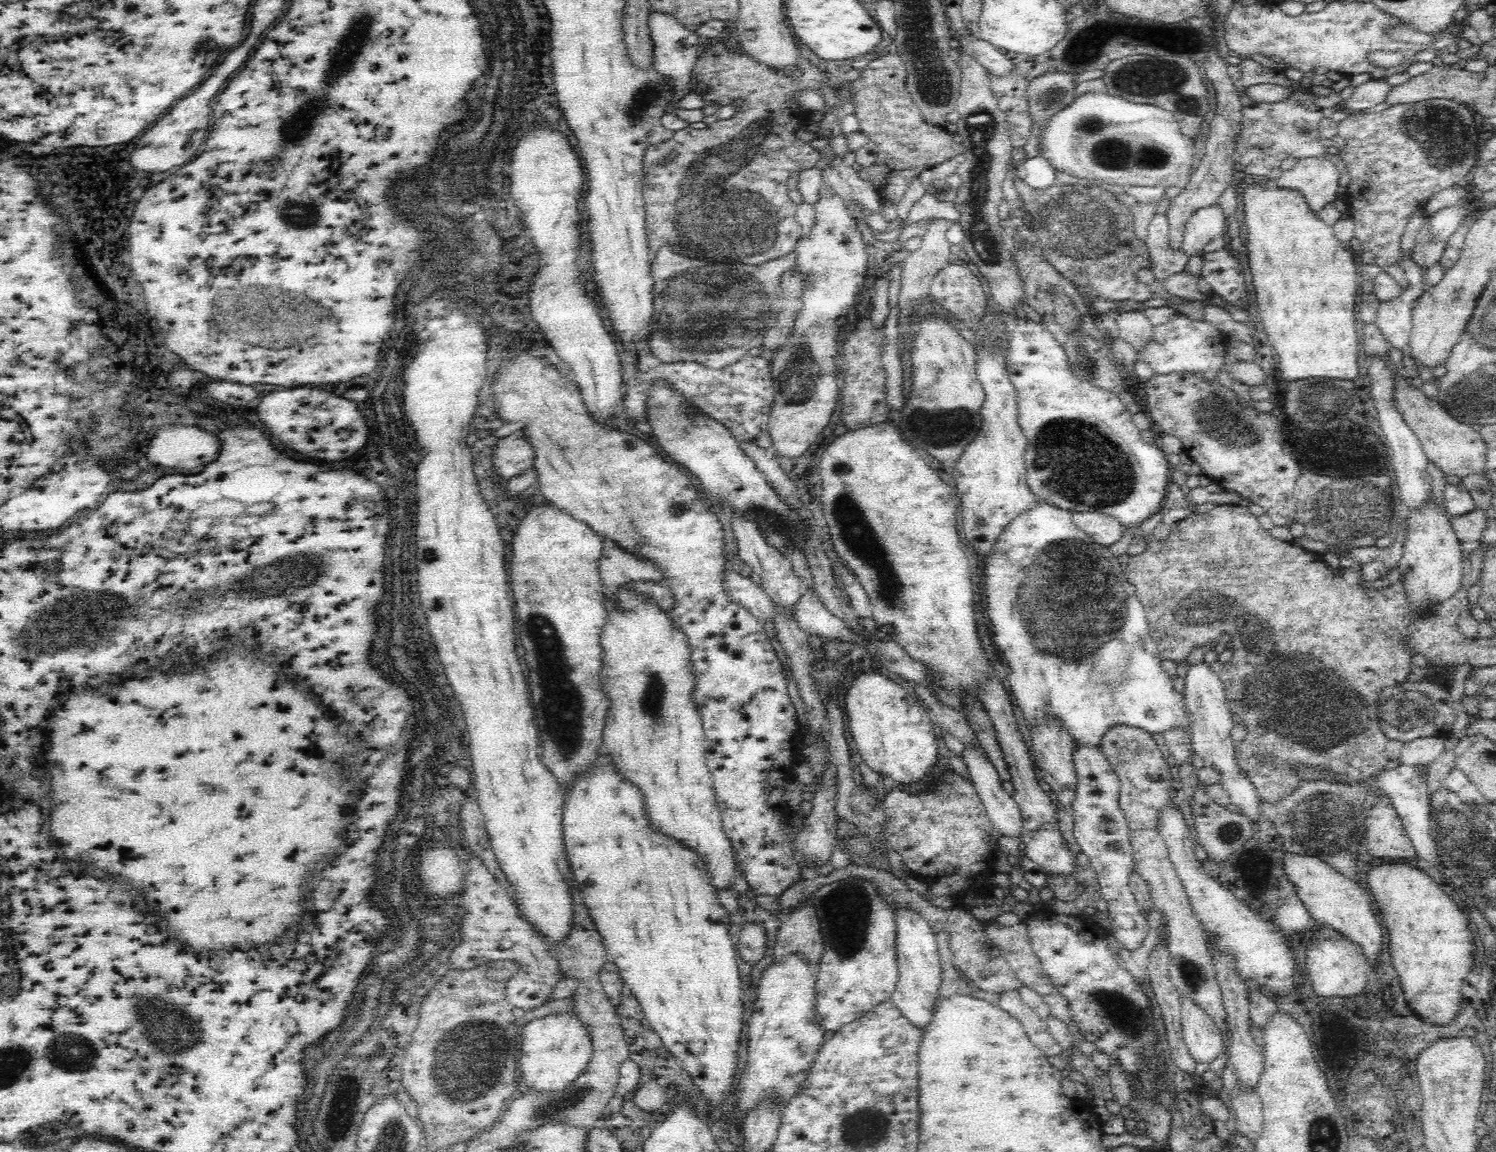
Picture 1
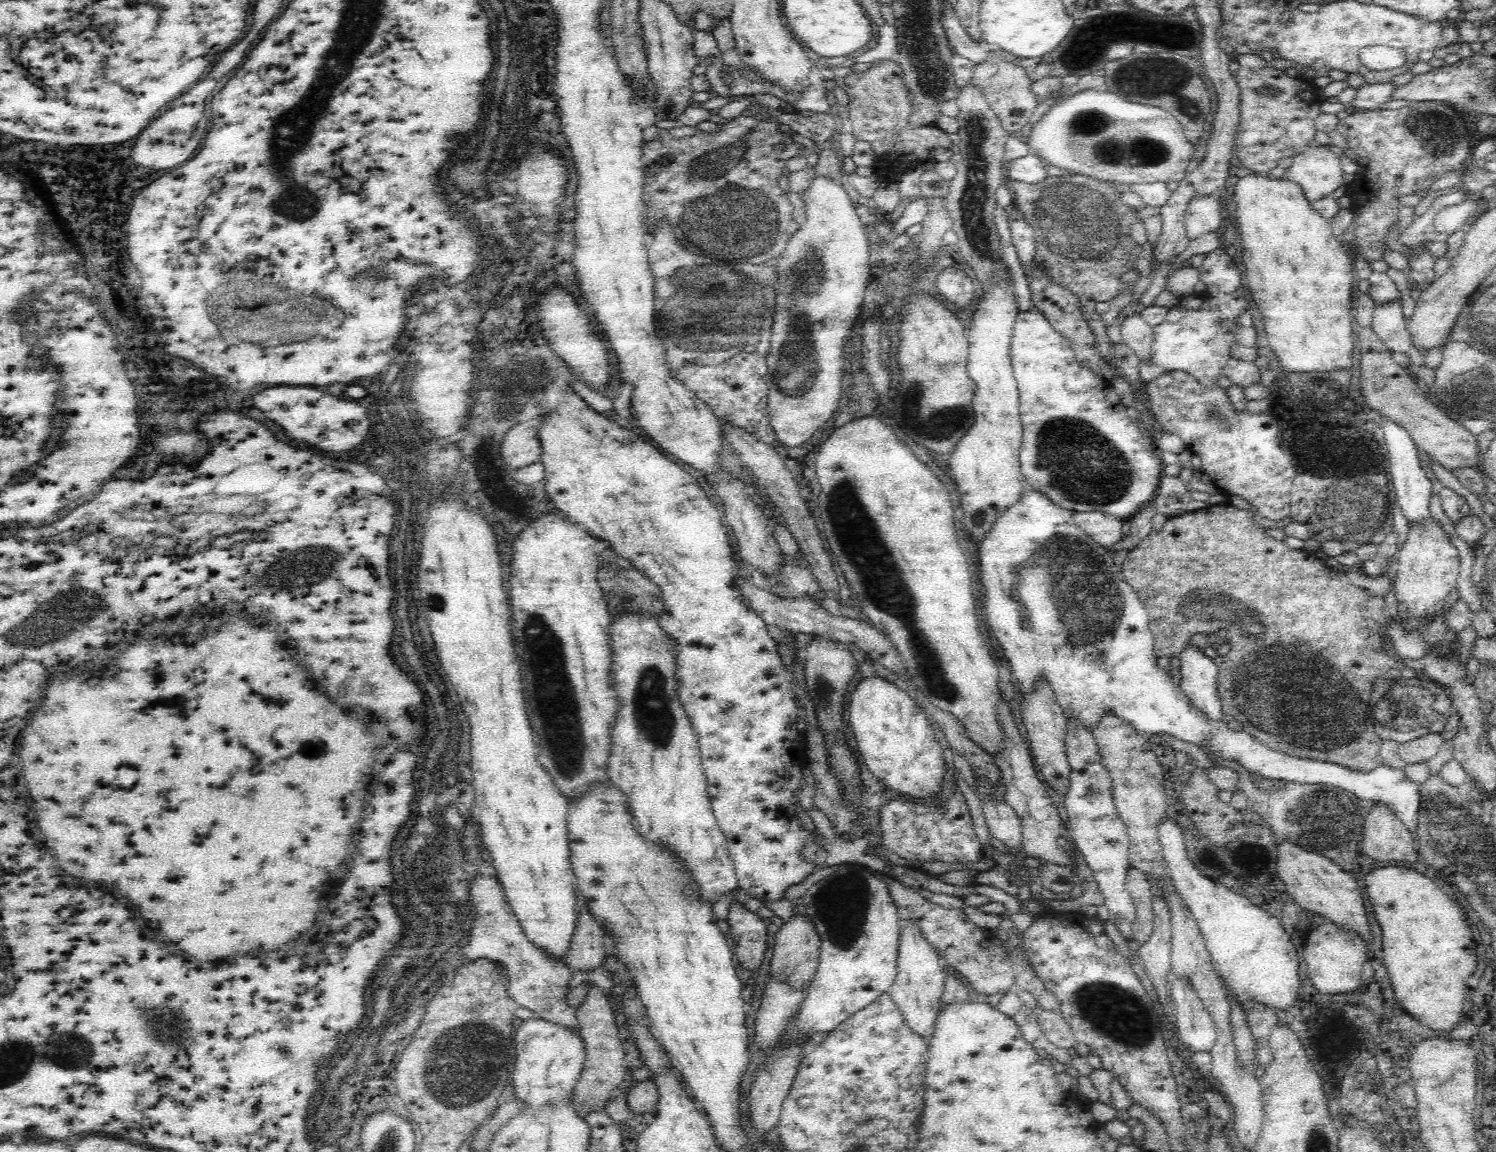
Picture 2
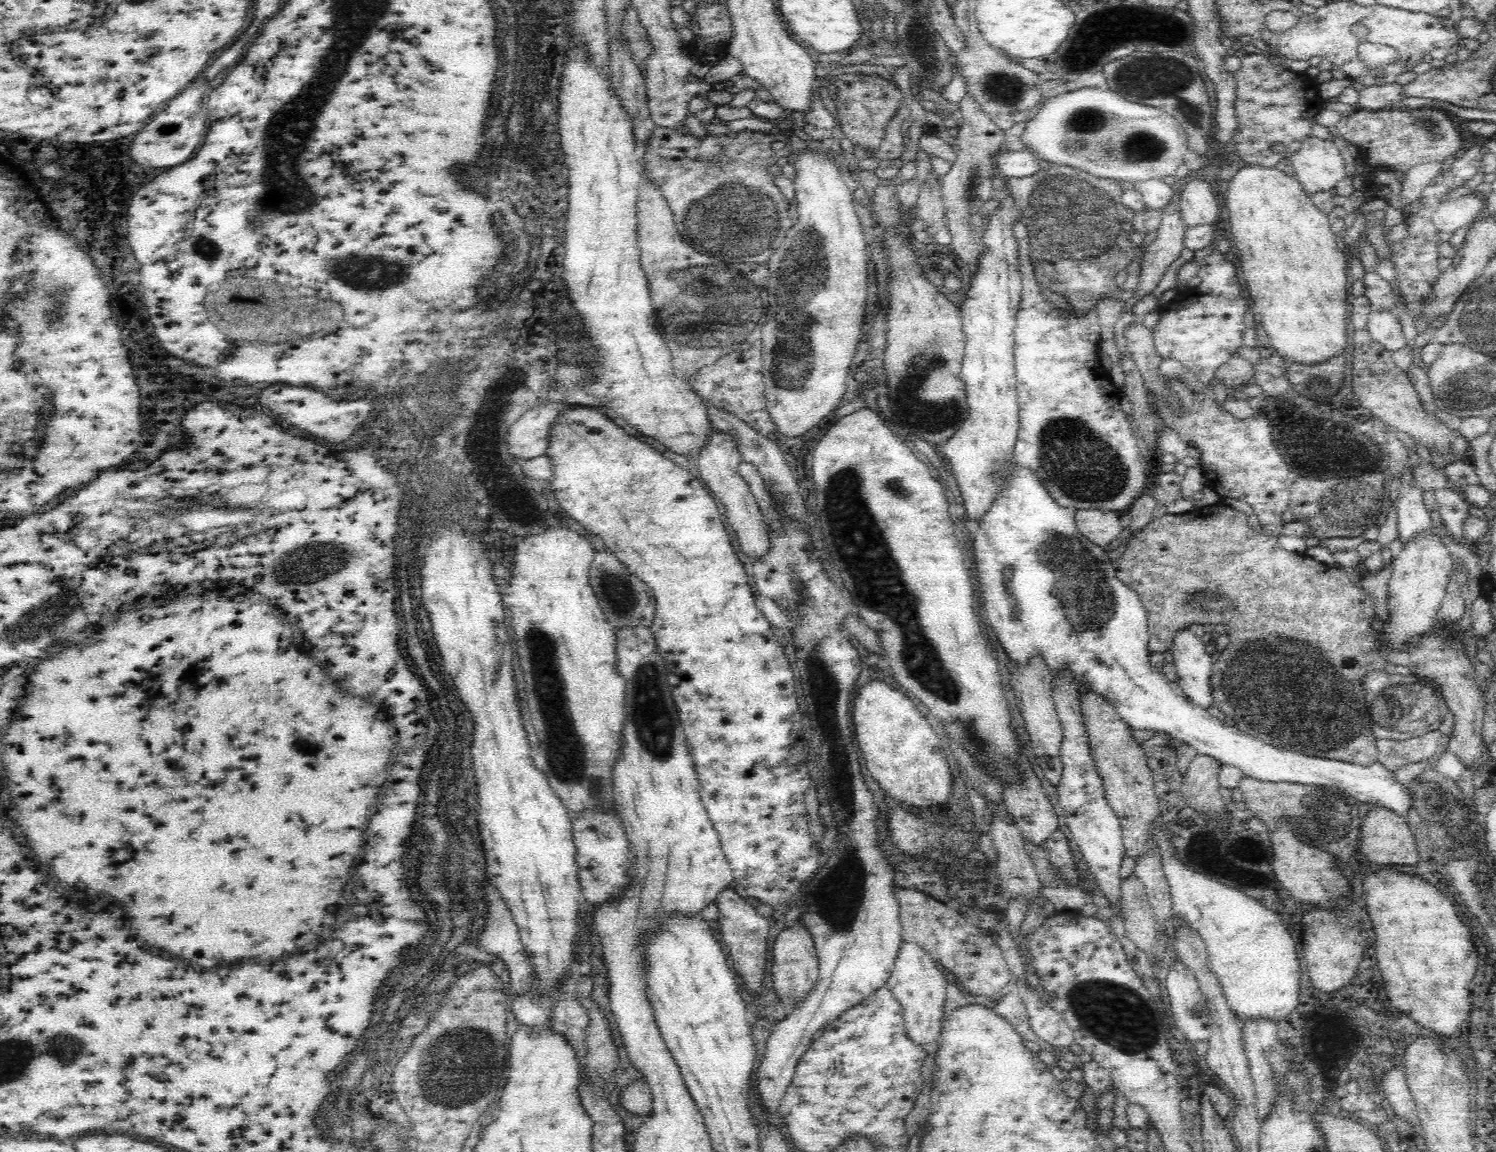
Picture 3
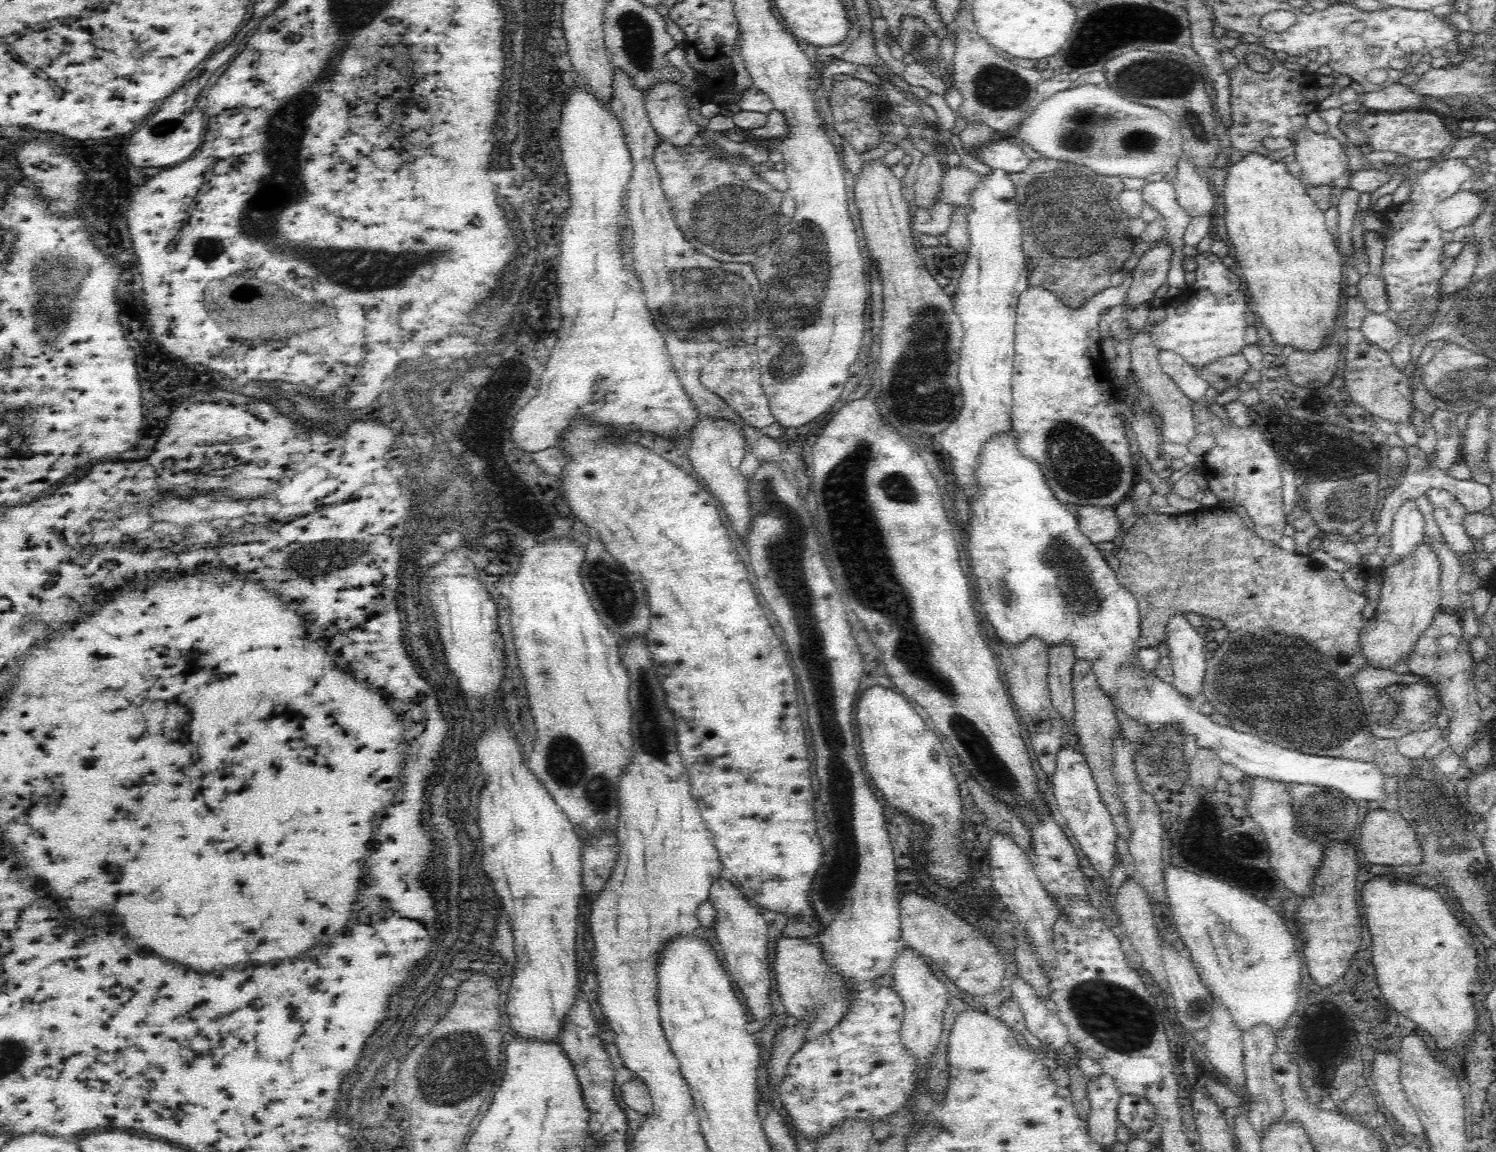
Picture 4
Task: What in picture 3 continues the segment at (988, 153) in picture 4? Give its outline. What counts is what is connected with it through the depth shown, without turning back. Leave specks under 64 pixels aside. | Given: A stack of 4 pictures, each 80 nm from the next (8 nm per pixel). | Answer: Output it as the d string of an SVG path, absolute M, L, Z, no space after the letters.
M1005 148L995 158L997 170L1006 178L1034 176L1041 171L1037 156L1028 149L1012 153Z

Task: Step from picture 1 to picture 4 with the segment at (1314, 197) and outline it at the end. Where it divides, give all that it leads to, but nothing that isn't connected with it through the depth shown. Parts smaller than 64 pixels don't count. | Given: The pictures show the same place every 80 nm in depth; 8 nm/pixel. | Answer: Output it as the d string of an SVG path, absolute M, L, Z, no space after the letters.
M1304 129L1298 133L1298 140L1295 144L1295 161L1300 167L1300 180L1304 188L1328 186L1334 180L1340 178L1341 174L1347 169L1347 153L1340 147L1338 141L1326 133L1317 134L1312 129Z

